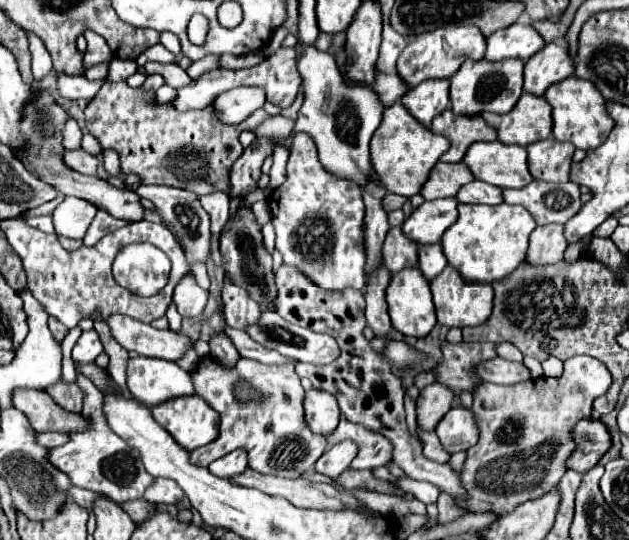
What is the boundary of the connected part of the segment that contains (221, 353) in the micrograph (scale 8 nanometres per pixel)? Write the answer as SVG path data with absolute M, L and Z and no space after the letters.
M218 333L216 337L210 339L210 351L212 357L222 365L222 367L236 367L236 361L240 359L240 355L236 353L236 347L232 345L232 341L228 337L224 337L222 333Z

